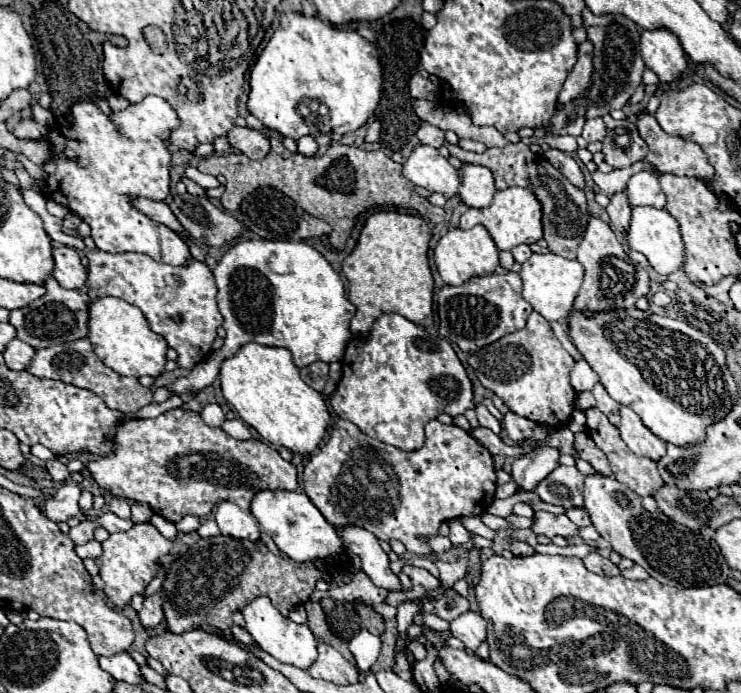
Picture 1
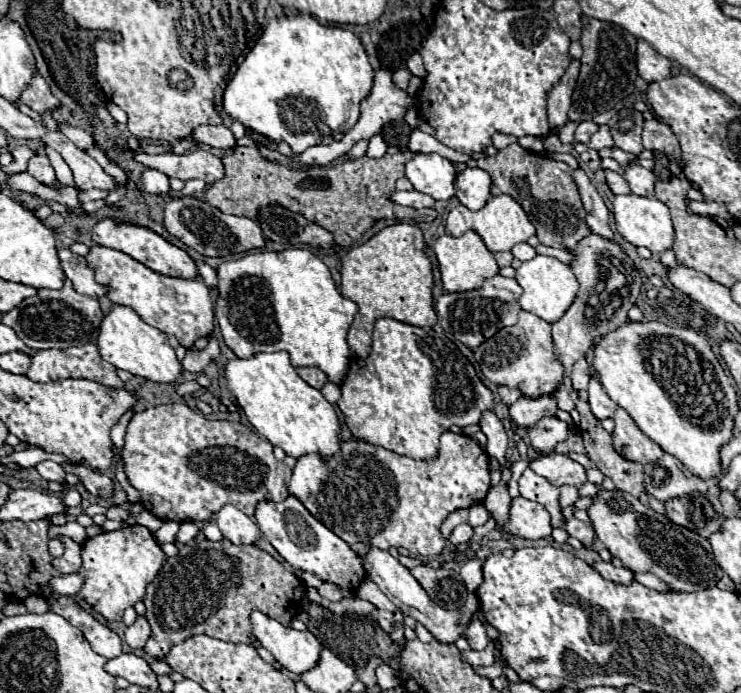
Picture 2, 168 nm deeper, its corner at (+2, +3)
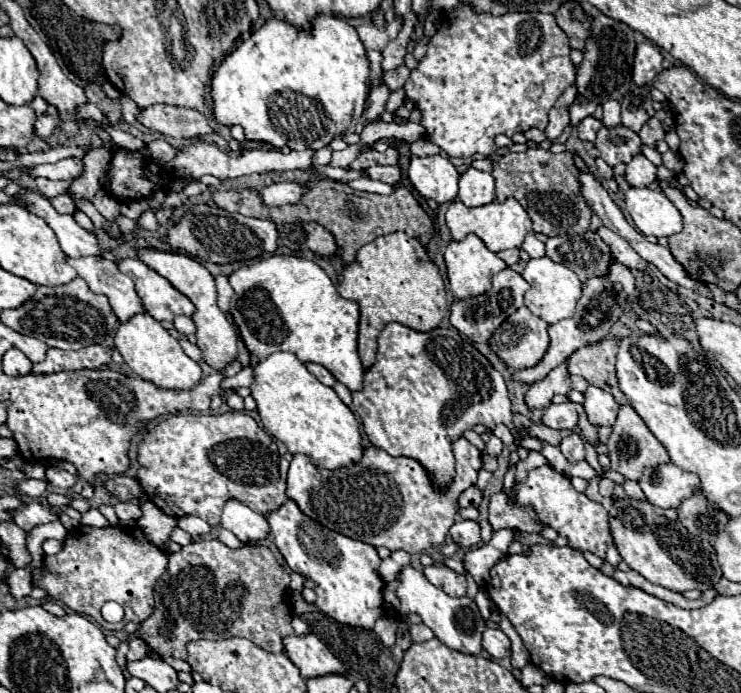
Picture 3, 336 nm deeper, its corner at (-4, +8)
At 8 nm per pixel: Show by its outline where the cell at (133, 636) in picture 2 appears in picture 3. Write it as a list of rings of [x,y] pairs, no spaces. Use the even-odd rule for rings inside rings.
[[[131,637],[127,661],[135,661],[135,659],[143,659],[143,657],[147,657],[147,643],[141,637]]]

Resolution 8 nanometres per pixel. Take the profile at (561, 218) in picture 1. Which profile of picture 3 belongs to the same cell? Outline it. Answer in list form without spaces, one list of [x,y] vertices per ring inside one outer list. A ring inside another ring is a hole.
[[[527,149],[523,153],[505,153],[493,161],[493,177],[497,185],[497,201],[515,197],[533,221],[533,231],[547,237],[583,235],[591,225],[591,211],[581,195],[579,171],[573,163],[573,153],[563,151],[553,155],[545,149]]]

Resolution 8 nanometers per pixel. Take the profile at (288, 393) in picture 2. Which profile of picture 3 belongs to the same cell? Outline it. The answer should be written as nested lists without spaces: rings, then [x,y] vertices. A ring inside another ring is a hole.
[[[271,353],[253,365],[251,395],[257,401],[263,427],[275,439],[283,441],[289,453],[309,455],[319,469],[339,469],[361,459],[363,445],[355,415],[337,393],[319,383],[293,353]]]

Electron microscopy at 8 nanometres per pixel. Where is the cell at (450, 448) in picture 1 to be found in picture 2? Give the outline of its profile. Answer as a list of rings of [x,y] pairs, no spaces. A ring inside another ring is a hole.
[[[455,432],[441,434],[439,456],[429,462],[399,456],[395,452],[377,448],[363,440],[349,440],[341,444],[341,450],[331,460],[323,460],[315,454],[301,456],[293,466],[287,490],[319,522],[323,522],[331,532],[335,532],[347,544],[363,542],[379,550],[389,550],[391,546],[395,546],[395,548],[407,548],[411,554],[431,558],[441,554],[447,542],[439,530],[447,514],[451,514],[457,508],[471,508],[485,500],[489,492],[489,456],[471,436]]]

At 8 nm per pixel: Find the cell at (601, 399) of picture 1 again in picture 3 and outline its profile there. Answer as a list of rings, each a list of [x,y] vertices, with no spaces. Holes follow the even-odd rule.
[[[591,385],[585,391],[585,403],[583,403],[583,407],[585,407],[585,413],[587,413],[589,421],[595,427],[601,427],[601,425],[613,425],[615,423],[617,411],[619,411],[621,405],[607,391]]]

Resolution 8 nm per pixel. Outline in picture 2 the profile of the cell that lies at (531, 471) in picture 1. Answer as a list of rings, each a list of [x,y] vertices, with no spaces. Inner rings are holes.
[[[547,416],[529,428],[529,440],[539,454],[551,452],[557,442],[563,442],[569,434],[569,426],[557,416]]]

